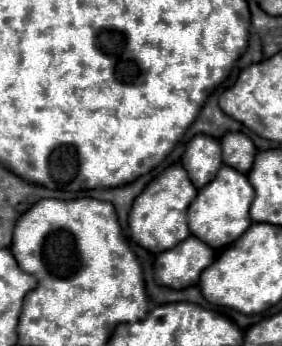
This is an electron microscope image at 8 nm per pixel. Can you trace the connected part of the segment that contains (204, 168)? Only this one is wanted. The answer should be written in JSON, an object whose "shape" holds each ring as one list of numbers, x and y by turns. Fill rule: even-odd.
{"shape":[[206,134,194,136,188,142,180,162,186,168,192,184,196,188,202,188,210,180,214,180,218,168,222,166,220,142,216,138,212,138,212,136,206,136]]}

